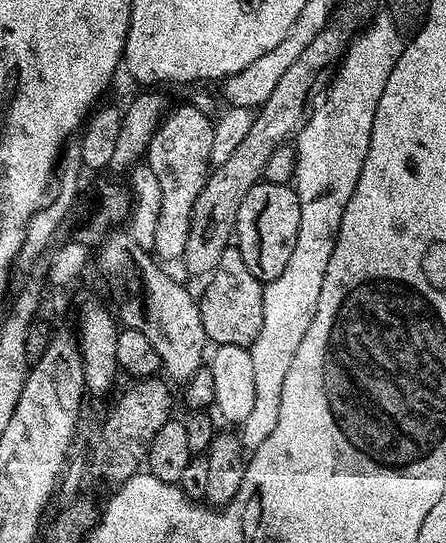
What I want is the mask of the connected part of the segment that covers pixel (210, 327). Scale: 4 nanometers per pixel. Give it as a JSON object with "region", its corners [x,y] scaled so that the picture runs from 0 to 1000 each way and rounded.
{"region":[[[527,455],[502,459],[464,517],[457,541],[444,547],[460,622],[478,637],[525,634],[529,639],[563,639],[570,624],[578,624],[578,610],[587,610],[592,525],[561,506],[561,492],[543,484],[538,460]]]}

